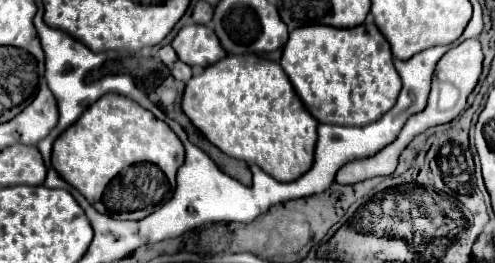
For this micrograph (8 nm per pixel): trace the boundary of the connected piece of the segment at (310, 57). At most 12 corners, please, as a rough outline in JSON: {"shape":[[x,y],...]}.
{"shape":[[370,17],[290,31],[280,65],[318,123],[356,127],[402,87]]}

